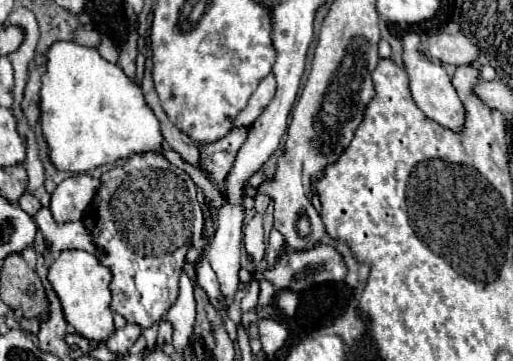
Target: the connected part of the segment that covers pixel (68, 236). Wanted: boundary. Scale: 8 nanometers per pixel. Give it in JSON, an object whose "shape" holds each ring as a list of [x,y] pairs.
{"shape":[[[41,207],[35,215],[35,221],[39,225],[39,231],[43,237],[51,243],[53,251],[59,253],[63,249],[83,249],[83,251],[99,251],[97,245],[93,245],[93,237],[85,225],[61,225],[53,219],[49,207]]]}

